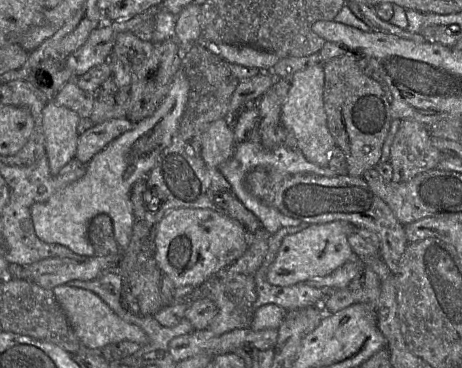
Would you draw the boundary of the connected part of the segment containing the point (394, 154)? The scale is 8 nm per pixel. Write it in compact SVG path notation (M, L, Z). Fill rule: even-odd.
M411 118L400 121L389 158L393 170L392 181L397 183L436 169L442 156L431 143L429 126Z

